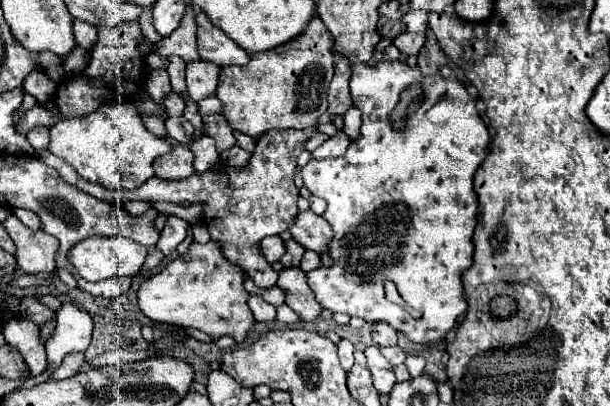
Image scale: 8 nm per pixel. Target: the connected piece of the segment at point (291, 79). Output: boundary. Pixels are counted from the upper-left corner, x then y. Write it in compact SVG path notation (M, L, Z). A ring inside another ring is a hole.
M314 18L298 40L292 40L290 44L282 44L266 52L252 52L250 62L246 66L224 66L220 70L220 86L216 90L216 96L224 104L222 114L232 124L232 128L252 138L258 138L272 128L312 128L318 124L318 116L324 114L328 108L326 94L328 84L334 76L332 62L334 56L330 56L330 34L326 32L322 20Z

